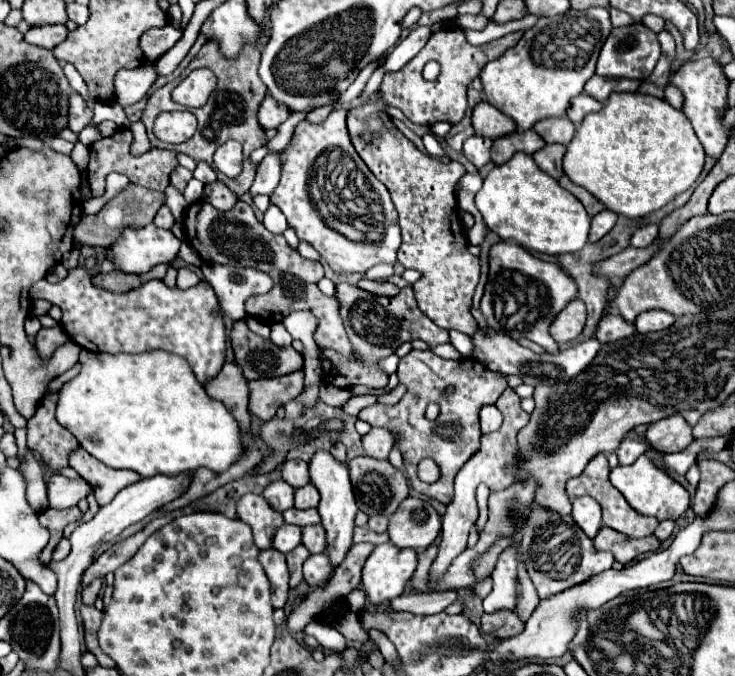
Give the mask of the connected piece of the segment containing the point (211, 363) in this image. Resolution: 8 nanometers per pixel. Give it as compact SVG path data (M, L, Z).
M76 267L68 271L64 281L52 285L46 279L40 279L28 293L32 299L46 299L62 309L62 327L82 349L108 353L164 349L188 359L202 387L220 373L220 367L226 361L226 325L216 293L208 281L200 281L196 287L182 291L178 287L170 289L154 279L130 293L116 295L92 285L90 275Z

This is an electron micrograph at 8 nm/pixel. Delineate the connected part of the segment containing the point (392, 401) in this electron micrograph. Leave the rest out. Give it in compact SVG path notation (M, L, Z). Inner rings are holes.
M400 383L396 389L392 389L388 395L382 395L382 397L378 397L378 403L380 405L396 405L402 397L404 397L404 393L406 393L406 387Z

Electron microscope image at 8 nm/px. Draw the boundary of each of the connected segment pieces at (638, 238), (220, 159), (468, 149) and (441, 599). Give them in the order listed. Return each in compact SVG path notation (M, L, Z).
M658 225L640 227L640 229L632 235L632 245L634 245L634 247L648 247L656 237L658 237Z
M228 140L214 153L214 169L230 179L237 177L242 170L243 150L239 142Z
M472 135L464 141L464 155L476 165L476 169L482 169L490 161L490 147L492 147L490 139Z
M455 590L422 593L422 595L404 593L404 595L396 597L396 599L392 599L388 603L388 607L392 611L406 611L406 613L414 613L414 615L436 615L436 613L444 611L450 603L454 603L457 596Z

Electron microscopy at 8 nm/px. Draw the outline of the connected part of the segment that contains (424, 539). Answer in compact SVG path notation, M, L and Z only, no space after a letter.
M408 497L400 503L398 511L390 517L388 535L396 547L426 549L440 533L440 515L436 509L416 497Z

